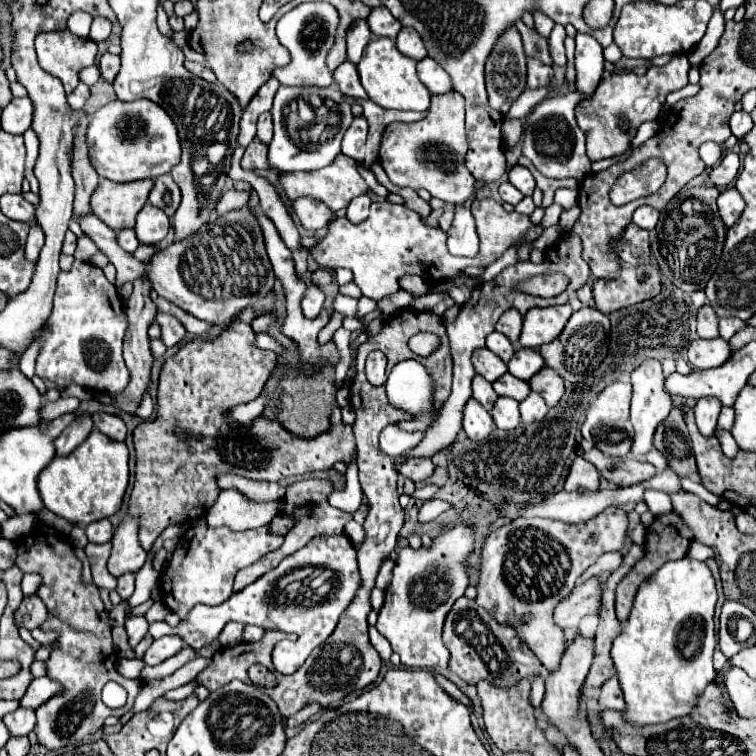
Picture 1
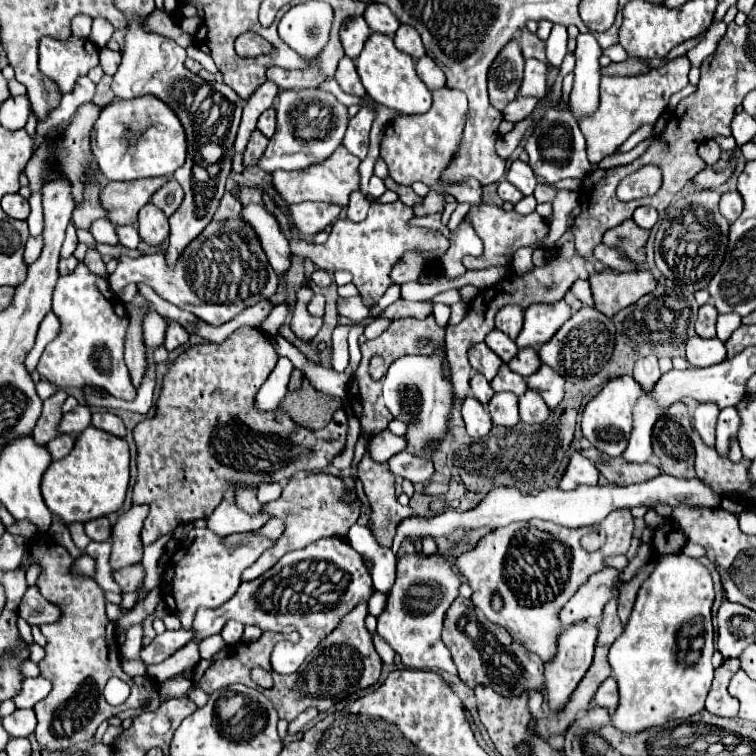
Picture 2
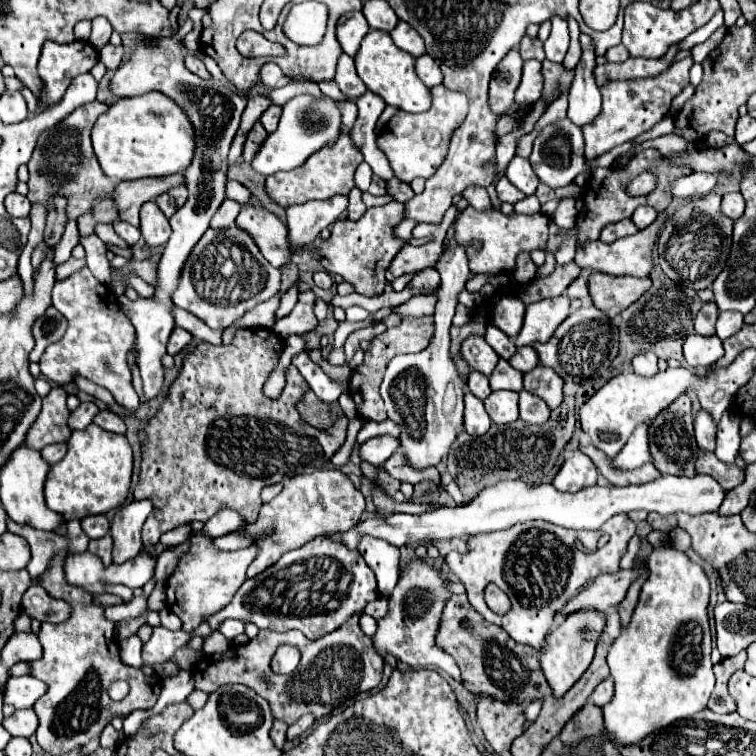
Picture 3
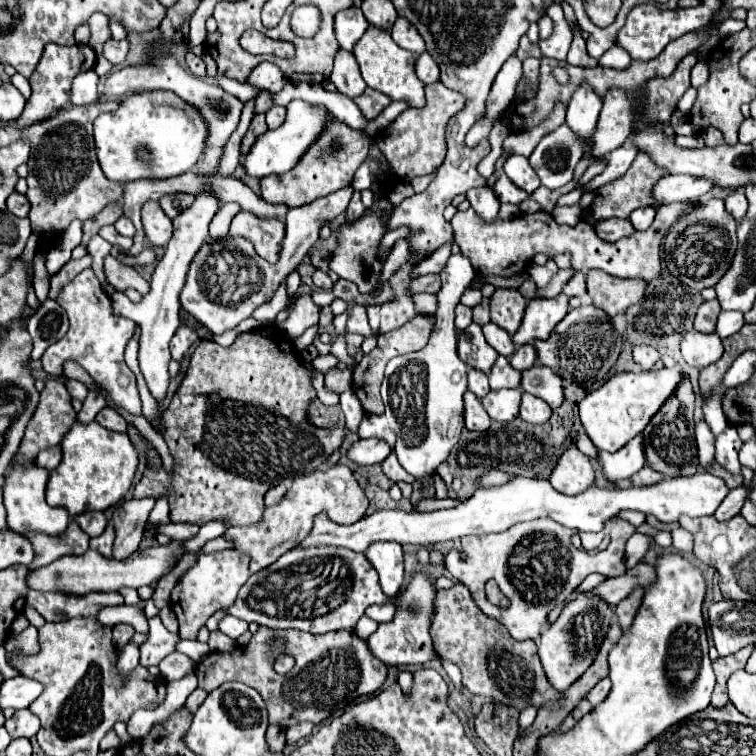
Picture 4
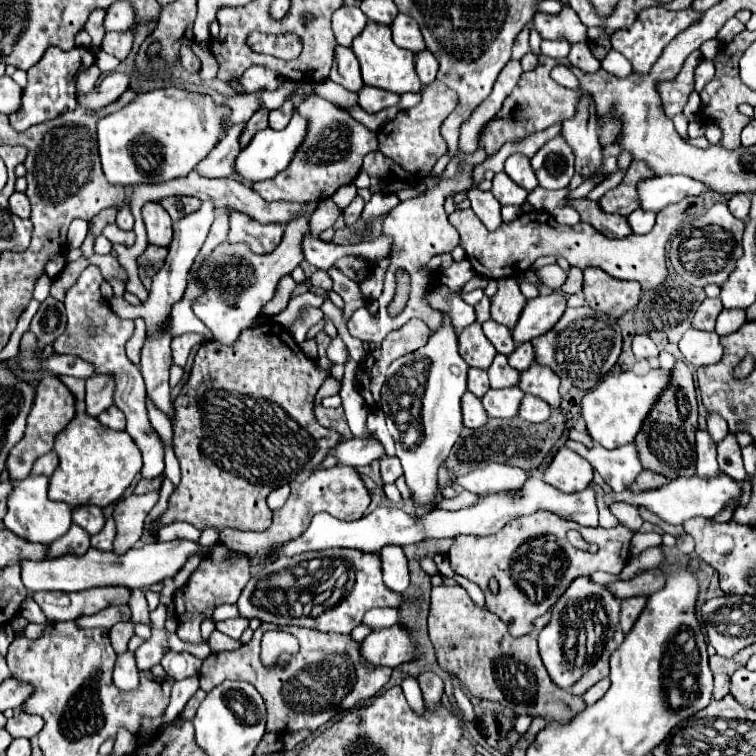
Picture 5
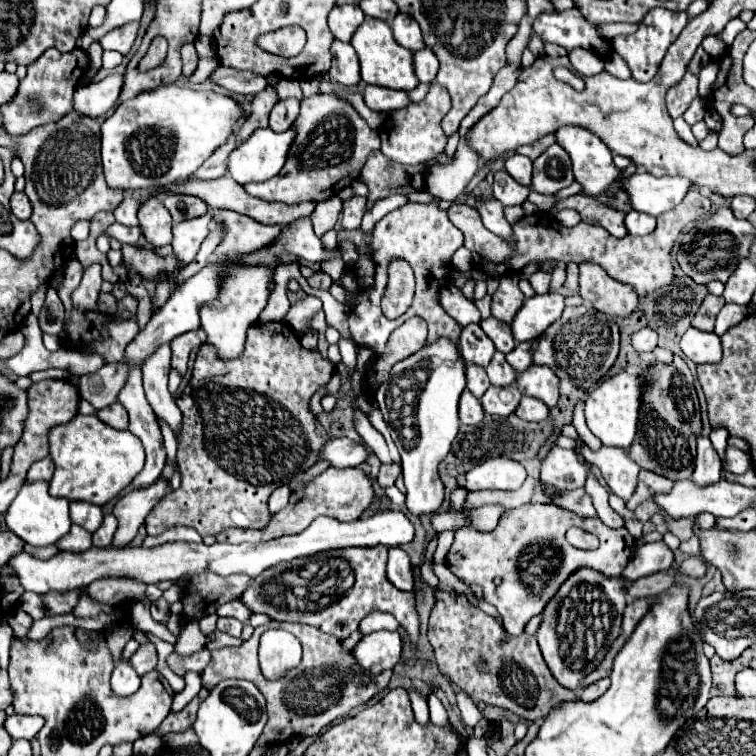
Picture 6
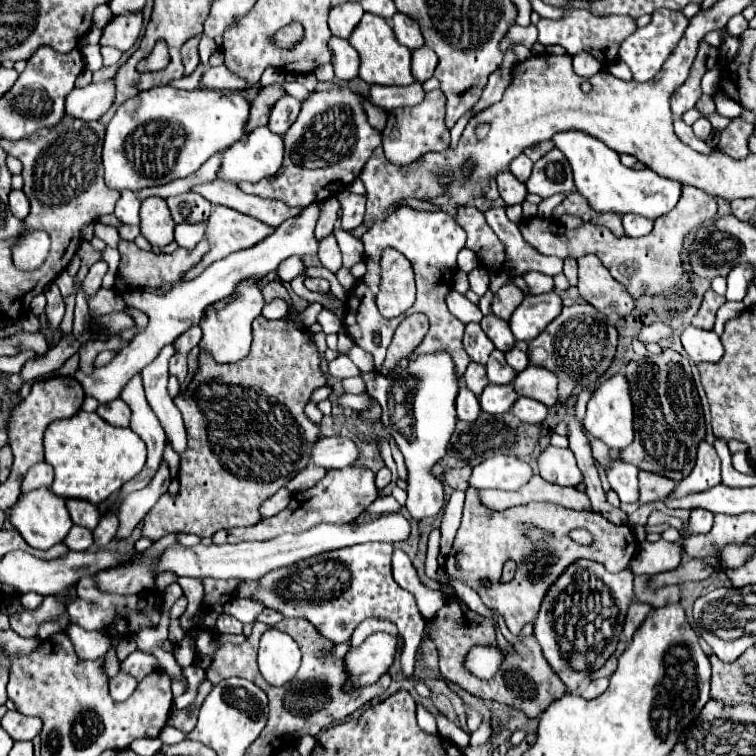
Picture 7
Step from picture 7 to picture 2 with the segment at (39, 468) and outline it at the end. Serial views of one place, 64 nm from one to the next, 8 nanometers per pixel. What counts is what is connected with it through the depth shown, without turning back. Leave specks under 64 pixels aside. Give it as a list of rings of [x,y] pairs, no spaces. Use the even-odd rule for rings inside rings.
[[[62,434],[62,436],[56,436],[54,440],[50,440],[46,444],[46,448],[50,450],[52,460],[60,460],[60,458],[68,456],[74,446],[74,440],[76,440],[76,434]]]

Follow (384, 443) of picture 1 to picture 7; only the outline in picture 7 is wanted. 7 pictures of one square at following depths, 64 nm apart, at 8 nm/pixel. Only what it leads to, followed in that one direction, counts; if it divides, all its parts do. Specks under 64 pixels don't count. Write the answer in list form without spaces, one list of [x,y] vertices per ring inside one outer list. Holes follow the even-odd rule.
[[[322,436],[312,448],[312,462],[324,468],[344,468],[358,460],[358,446],[350,438]]]

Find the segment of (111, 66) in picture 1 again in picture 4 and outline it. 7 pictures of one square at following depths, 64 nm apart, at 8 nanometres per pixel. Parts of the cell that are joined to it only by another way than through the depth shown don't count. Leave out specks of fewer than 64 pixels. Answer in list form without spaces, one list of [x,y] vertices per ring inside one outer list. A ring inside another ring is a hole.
[[[110,38],[110,40],[104,44],[104,52],[102,52],[102,56],[104,56],[110,64],[114,64],[114,66],[122,64],[124,58],[126,58],[126,54],[128,54],[128,40],[120,40],[120,42],[116,42],[116,40]]]

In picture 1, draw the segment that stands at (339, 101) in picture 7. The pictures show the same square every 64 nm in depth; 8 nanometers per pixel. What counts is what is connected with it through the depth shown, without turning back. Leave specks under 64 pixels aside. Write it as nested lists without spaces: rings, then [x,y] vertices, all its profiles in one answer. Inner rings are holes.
[[[338,154],[336,160],[330,166],[314,170],[314,172],[280,174],[280,182],[282,182],[282,186],[284,186],[290,200],[296,200],[300,196],[310,196],[310,198],[322,200],[328,208],[332,208],[332,212],[338,212],[340,208],[346,208],[352,198],[370,192],[368,184],[364,182],[364,178],[356,170],[356,160],[352,160],[352,158],[344,156],[344,154]]]

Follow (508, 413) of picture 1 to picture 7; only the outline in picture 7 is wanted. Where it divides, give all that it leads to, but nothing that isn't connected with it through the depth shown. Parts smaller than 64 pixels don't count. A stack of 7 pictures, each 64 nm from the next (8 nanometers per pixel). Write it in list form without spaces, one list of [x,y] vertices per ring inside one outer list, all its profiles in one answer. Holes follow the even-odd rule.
[[[490,384],[480,396],[482,410],[488,412],[488,414],[504,414],[504,412],[508,412],[512,408],[514,400],[518,400],[518,394],[516,394],[512,384],[508,384],[508,386]]]

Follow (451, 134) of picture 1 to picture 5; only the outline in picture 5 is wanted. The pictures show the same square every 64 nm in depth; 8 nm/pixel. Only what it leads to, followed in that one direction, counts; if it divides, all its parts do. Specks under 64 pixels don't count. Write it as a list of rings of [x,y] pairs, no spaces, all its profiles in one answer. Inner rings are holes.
[[[434,80],[432,84],[424,86],[422,102],[418,106],[398,112],[398,116],[378,132],[378,150],[396,164],[400,164],[406,172],[426,176],[434,168],[438,158],[446,154],[446,142],[440,134],[440,126],[456,108],[456,104],[456,92],[452,92],[444,82]],[[474,188],[474,190],[468,192],[468,200],[472,204],[474,214],[484,222],[484,226],[488,230],[496,230],[502,224],[500,202],[496,202],[492,192],[482,192],[482,190]]]

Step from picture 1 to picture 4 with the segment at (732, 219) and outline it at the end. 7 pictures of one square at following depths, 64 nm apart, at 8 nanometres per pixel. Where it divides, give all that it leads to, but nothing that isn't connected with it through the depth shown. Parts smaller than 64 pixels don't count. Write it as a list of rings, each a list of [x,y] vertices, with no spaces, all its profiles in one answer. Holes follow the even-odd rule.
[[[742,190],[732,192],[732,194],[724,200],[724,204],[726,204],[726,212],[732,214],[732,216],[736,218],[736,222],[740,222],[740,220],[744,218],[746,208],[748,208],[748,200],[746,200],[746,196],[744,196]]]

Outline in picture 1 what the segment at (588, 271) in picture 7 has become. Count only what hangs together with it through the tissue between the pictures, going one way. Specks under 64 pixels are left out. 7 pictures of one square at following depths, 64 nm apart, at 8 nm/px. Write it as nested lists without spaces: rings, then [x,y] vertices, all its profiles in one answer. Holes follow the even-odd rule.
[[[644,264],[636,268],[622,268],[616,280],[596,280],[594,300],[596,308],[604,314],[656,298],[662,292],[660,270]]]

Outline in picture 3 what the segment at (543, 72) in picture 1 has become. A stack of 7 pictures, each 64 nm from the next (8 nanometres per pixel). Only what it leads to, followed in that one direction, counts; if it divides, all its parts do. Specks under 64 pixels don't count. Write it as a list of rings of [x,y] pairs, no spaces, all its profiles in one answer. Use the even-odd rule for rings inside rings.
[[[528,60],[524,62],[524,74],[522,74],[522,82],[516,90],[516,102],[524,104],[524,102],[536,102],[542,96],[542,88],[544,88],[544,78],[542,78],[542,64],[538,60]]]

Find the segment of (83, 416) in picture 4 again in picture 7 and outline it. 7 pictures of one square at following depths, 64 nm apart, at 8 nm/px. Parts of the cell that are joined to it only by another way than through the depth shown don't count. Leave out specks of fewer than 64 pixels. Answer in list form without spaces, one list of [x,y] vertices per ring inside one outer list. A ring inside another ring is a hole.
[[[318,202],[304,208],[302,214],[298,214],[298,216],[286,220],[284,224],[280,224],[272,236],[264,238],[256,246],[252,246],[248,250],[232,252],[230,256],[210,264],[194,280],[172,284],[172,288],[166,294],[152,294],[152,292],[146,292],[146,290],[124,292],[122,294],[124,302],[128,306],[142,308],[148,314],[150,322],[148,322],[148,326],[144,330],[140,330],[134,336],[134,340],[128,346],[124,346],[118,352],[118,356],[112,358],[110,364],[106,364],[102,368],[96,368],[90,374],[84,374],[82,370],[76,372],[74,378],[82,384],[84,394],[98,400],[98,404],[108,404],[108,402],[116,400],[120,396],[122,388],[126,386],[126,382],[134,374],[140,374],[142,368],[148,366],[166,344],[172,344],[180,334],[184,334],[188,328],[196,326],[200,322],[206,306],[230,296],[238,282],[242,282],[246,278],[264,278],[266,274],[274,272],[282,260],[286,260],[286,258],[290,258],[294,254],[296,256],[316,256],[318,254],[318,242],[316,242],[316,236],[314,236],[316,220],[318,220]]]

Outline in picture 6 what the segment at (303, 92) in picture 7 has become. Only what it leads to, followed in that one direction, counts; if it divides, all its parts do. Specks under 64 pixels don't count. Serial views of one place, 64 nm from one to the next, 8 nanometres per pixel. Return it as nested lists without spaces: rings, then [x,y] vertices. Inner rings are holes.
[[[282,78],[276,86],[276,96],[278,96],[278,100],[286,100],[286,98],[298,98],[298,100],[302,100],[302,90],[300,90],[300,84],[298,84],[298,80],[288,80],[288,78]]]

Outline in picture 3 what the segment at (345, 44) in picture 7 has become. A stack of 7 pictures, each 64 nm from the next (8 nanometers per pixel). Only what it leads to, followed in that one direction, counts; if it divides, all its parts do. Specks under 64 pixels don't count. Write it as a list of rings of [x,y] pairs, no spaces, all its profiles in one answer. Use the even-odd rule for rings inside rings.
[[[342,54],[338,60],[338,68],[336,68],[336,76],[334,76],[336,84],[340,86],[340,90],[348,96],[348,98],[358,98],[366,92],[364,82],[358,78],[356,74],[356,66],[354,66],[354,58],[350,58],[348,54]]]

